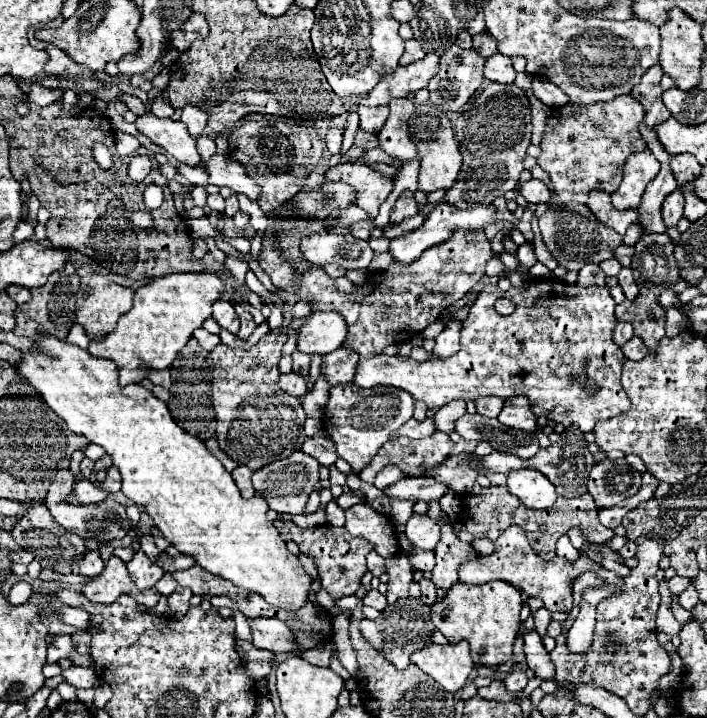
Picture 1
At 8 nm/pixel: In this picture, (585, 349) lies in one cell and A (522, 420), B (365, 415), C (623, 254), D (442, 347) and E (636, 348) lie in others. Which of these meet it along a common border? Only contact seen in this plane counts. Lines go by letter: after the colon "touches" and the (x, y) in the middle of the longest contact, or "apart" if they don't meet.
A: touches (527, 398)
B: touches (386, 385)
C: apart
D: touches (454, 352)
E: touches (623, 352)

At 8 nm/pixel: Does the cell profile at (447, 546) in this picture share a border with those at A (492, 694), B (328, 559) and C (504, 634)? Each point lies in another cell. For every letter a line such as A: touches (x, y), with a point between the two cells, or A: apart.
A: apart
B: apart
C: touches (451, 585)

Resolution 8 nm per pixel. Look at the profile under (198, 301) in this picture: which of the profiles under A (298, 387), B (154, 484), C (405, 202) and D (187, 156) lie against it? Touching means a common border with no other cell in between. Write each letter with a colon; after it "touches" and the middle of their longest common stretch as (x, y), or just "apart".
A: apart
B: touches (116, 365)
C: apart
D: apart

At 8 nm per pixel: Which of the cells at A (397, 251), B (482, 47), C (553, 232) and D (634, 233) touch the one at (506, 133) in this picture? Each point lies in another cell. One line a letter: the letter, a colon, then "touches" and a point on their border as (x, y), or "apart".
A: touches (465, 206)
B: apart
C: apart
D: apart

